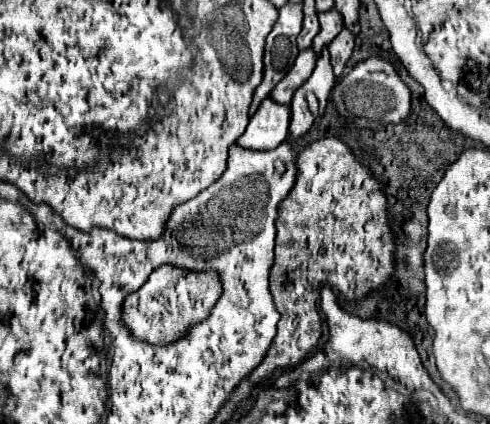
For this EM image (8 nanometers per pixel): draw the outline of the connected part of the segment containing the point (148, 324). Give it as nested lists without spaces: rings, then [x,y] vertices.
[[[163,265],[149,275],[141,289],[125,299],[123,321],[131,329],[133,337],[153,345],[167,345],[169,341],[175,341],[183,331],[187,331],[189,325],[205,319],[209,309],[219,299],[219,293],[221,283],[217,273],[195,273],[173,265]]]

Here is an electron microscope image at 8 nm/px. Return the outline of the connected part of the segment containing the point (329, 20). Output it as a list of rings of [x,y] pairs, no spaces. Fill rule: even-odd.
[[[331,9],[331,11],[327,11],[327,13],[321,13],[319,15],[319,25],[321,25],[321,31],[317,33],[317,37],[313,39],[313,51],[317,53],[317,57],[319,57],[319,53],[321,53],[321,49],[325,47],[325,45],[329,45],[329,41],[333,39],[333,37],[337,37],[337,33],[343,29],[343,25],[341,25],[341,15],[335,11],[335,9]]]

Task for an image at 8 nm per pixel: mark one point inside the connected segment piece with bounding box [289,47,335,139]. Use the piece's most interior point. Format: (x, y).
(309, 103)

